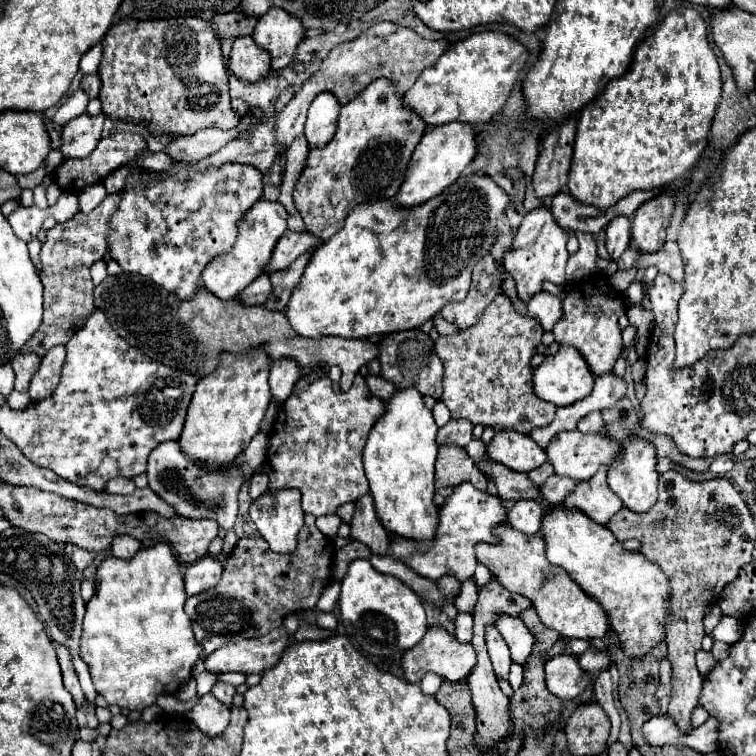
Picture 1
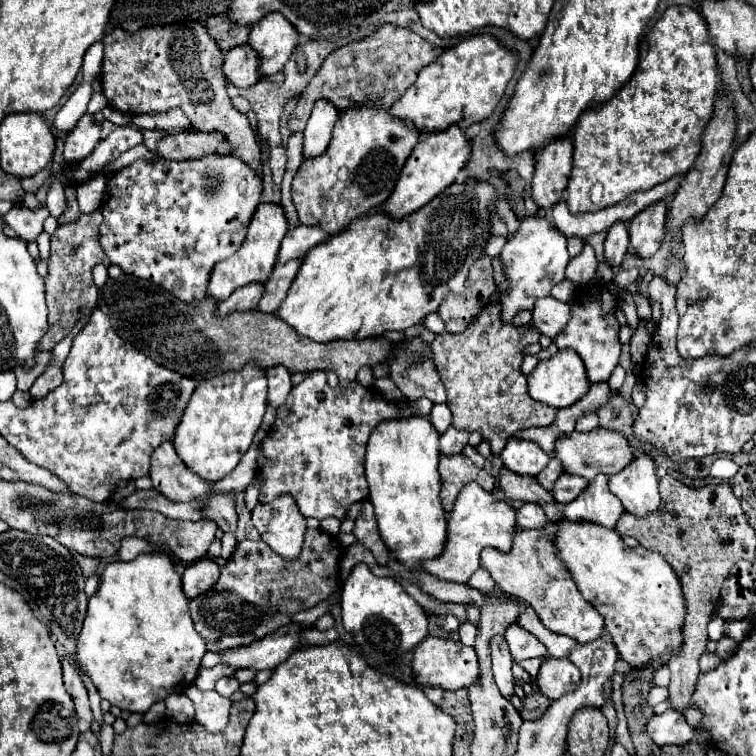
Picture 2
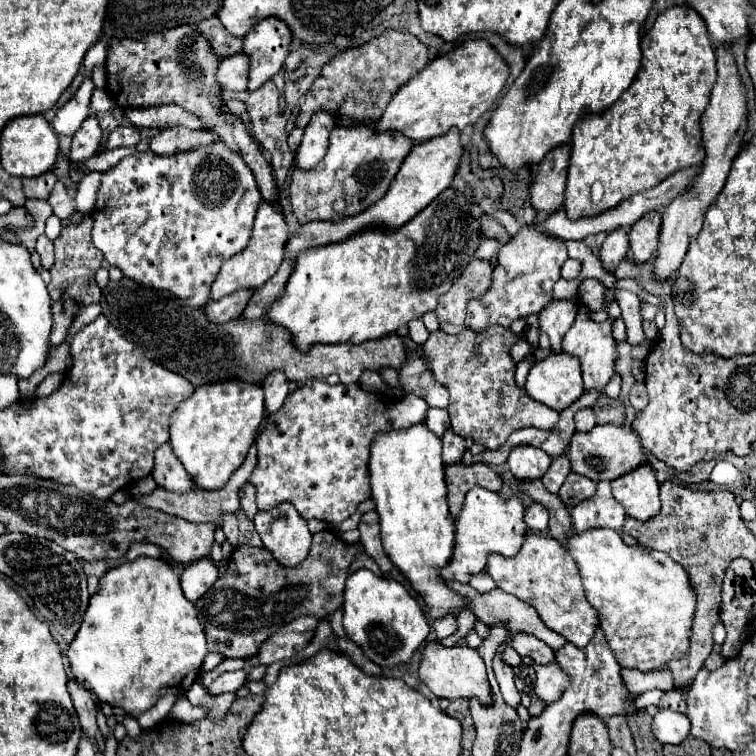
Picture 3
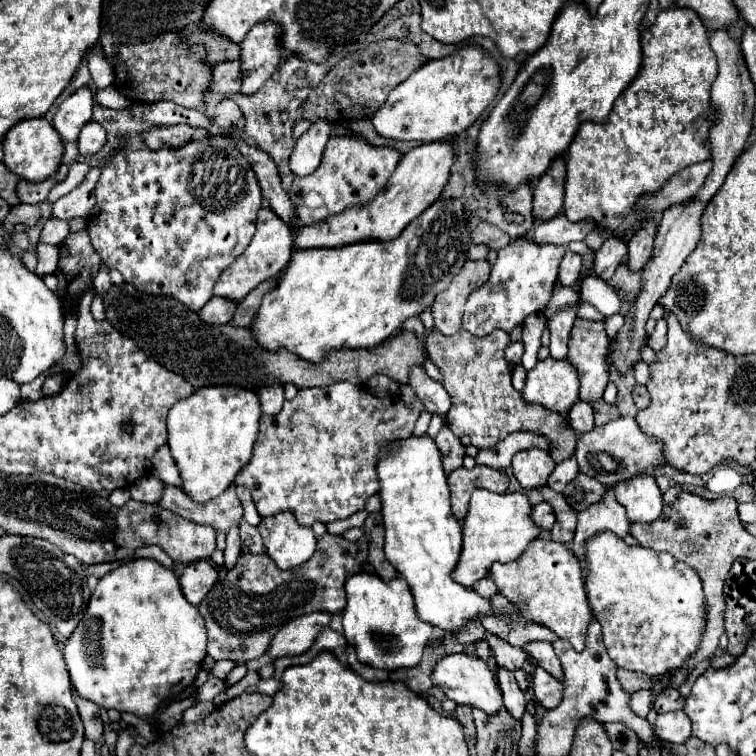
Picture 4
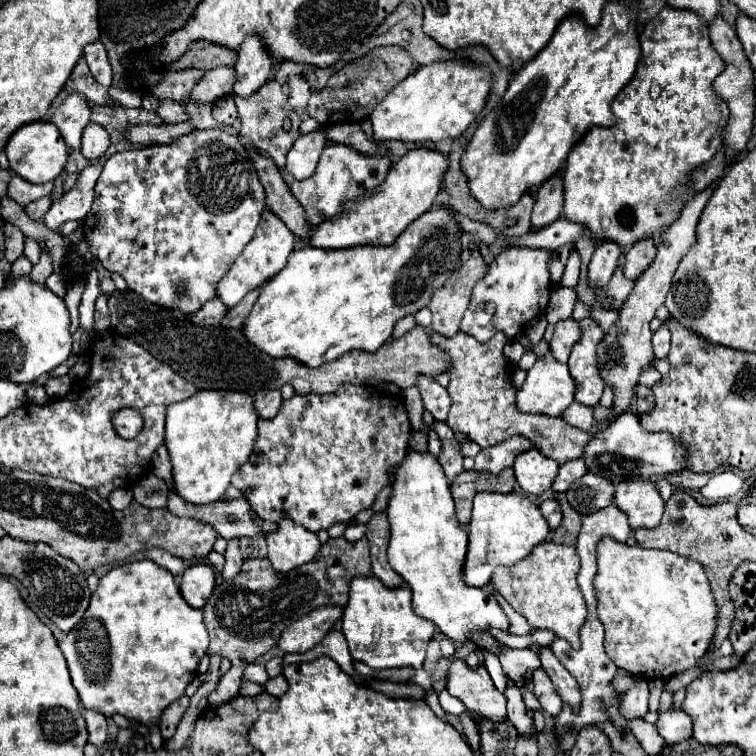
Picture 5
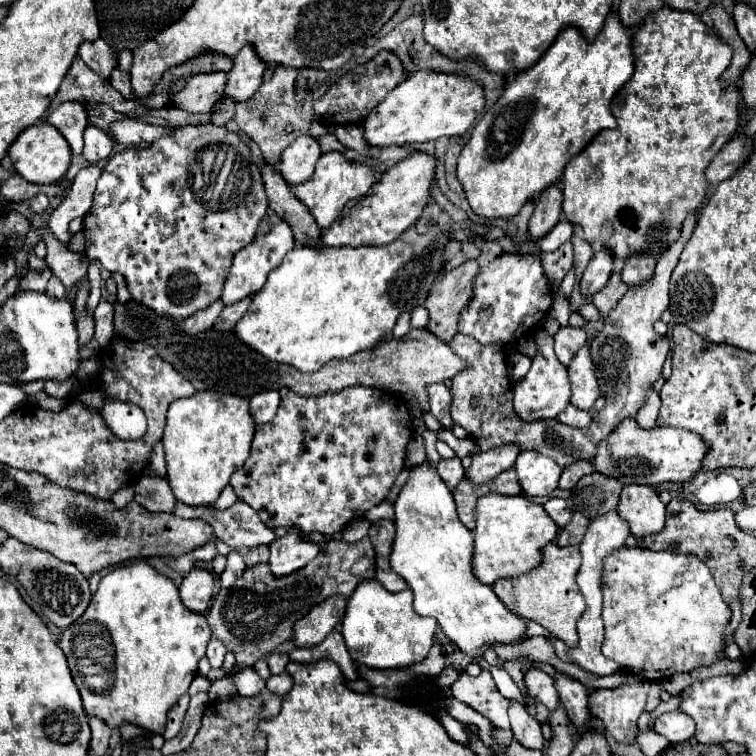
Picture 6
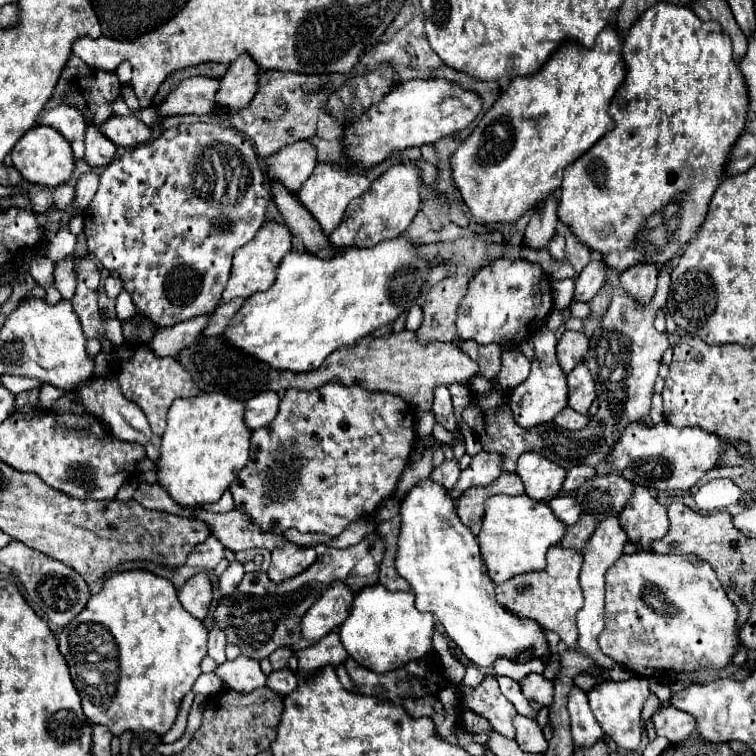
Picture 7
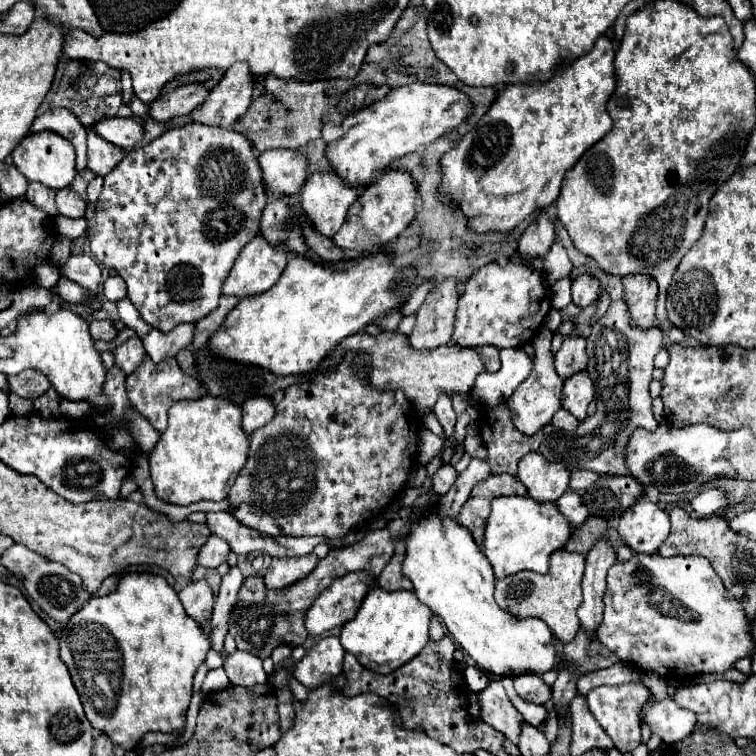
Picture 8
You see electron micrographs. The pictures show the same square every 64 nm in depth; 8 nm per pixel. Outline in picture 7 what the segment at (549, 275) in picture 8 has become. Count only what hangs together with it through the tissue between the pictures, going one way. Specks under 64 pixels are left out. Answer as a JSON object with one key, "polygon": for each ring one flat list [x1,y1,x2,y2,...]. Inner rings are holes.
{"polygon":[[554,234,552,240,548,242,546,250,548,250,556,260,562,260,562,258,564,258,564,242,566,242,566,236,564,236,564,234]]}

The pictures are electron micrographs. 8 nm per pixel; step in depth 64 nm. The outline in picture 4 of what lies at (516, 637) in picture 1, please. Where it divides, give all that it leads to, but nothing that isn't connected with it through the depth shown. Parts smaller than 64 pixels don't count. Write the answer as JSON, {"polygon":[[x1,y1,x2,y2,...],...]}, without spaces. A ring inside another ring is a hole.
{"polygon":[[528,642,528,644,522,646,522,650,528,656,532,656,544,670,548,670,550,674,556,674,556,678,564,680,564,674,562,674,562,668,560,668,560,662,554,654,552,644,548,644,548,642]]}

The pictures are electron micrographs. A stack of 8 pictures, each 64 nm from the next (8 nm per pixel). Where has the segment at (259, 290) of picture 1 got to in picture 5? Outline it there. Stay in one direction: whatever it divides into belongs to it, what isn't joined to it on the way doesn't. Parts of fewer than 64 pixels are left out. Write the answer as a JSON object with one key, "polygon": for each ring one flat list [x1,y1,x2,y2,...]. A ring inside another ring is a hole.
{"polygon":[[216,296,208,300,208,304,204,304,196,314,192,314,192,322,200,326,220,326,226,312,228,312,228,306,224,306,224,302,220,302,220,298]]}

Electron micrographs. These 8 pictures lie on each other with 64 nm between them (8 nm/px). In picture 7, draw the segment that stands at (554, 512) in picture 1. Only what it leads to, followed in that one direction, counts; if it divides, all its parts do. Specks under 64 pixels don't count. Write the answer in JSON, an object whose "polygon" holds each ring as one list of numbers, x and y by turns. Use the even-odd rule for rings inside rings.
{"polygon":[[634,552,622,554,606,572,606,628,598,644,602,652,614,658,620,666,648,680,668,680,670,672,694,672,700,668,724,668,734,648,740,644,736,636,736,606,728,600,712,566,698,556]]}

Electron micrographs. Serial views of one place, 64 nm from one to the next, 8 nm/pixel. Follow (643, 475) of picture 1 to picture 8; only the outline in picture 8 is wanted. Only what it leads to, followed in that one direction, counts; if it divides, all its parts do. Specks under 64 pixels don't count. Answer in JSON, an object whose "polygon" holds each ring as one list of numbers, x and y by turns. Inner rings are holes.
{"polygon":[[642,494,640,502,620,516,618,532,634,552,656,554,658,546,670,534,668,512,658,508,658,504,650,502,648,496]]}

